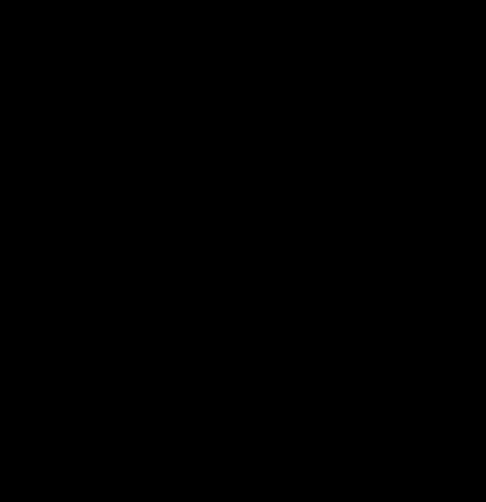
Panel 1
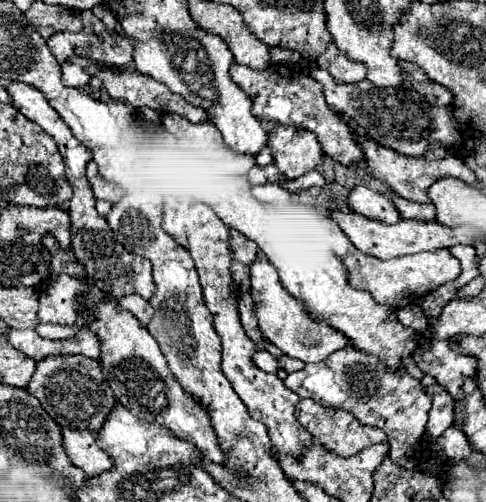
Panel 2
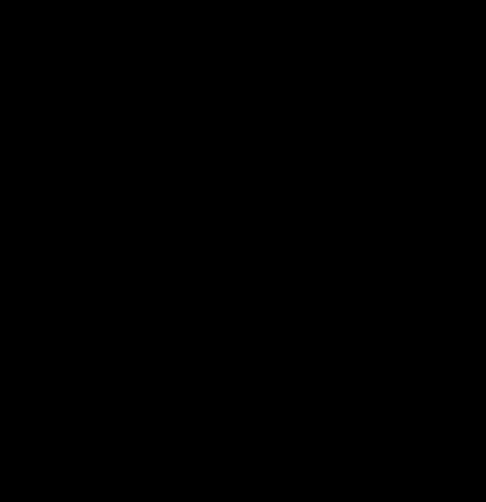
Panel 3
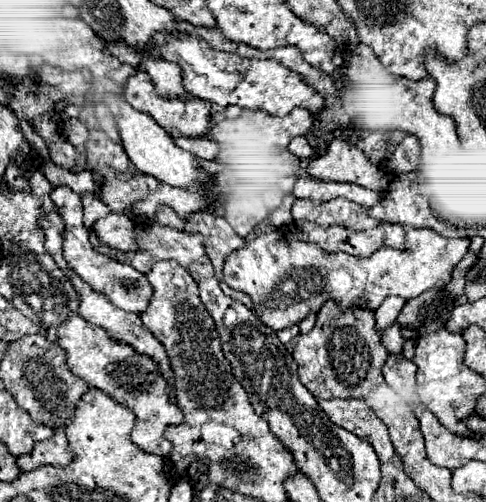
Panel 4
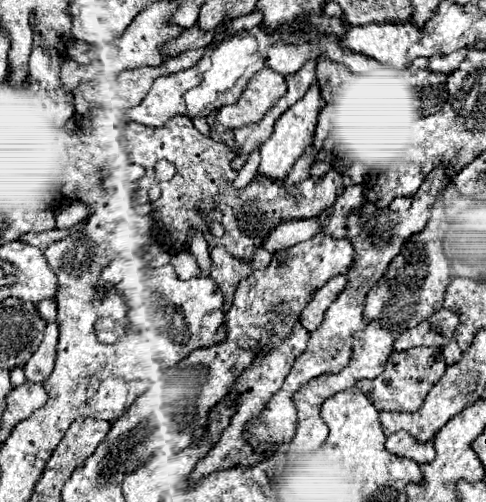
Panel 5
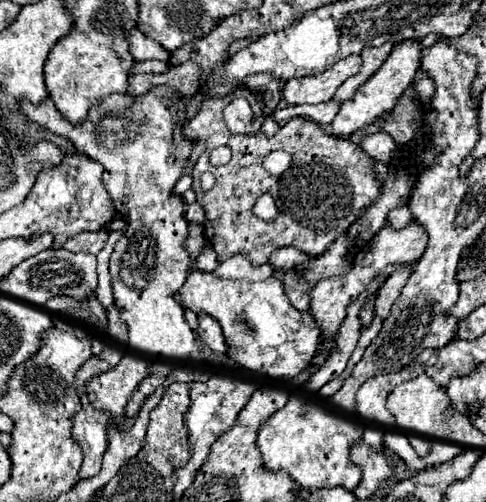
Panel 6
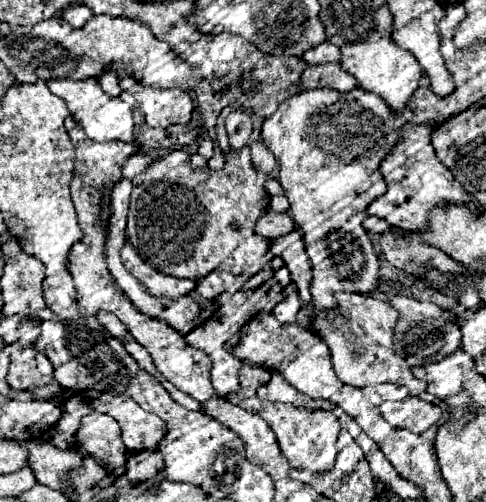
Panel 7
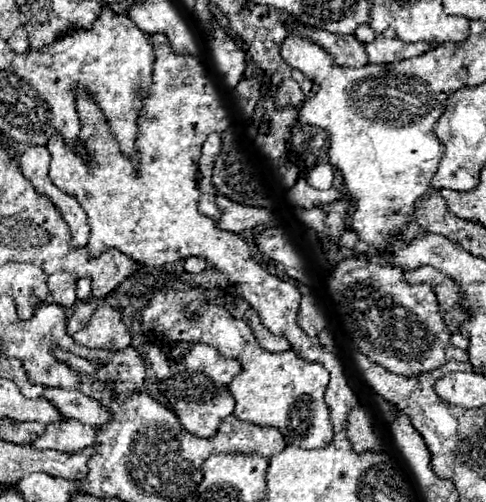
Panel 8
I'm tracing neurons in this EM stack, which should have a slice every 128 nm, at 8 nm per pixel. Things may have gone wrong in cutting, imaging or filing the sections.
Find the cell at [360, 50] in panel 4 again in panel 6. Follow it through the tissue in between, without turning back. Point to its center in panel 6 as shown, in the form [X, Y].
[153, 68]

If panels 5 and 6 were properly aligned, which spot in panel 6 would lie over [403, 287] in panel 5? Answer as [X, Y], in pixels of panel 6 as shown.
[479, 264]

